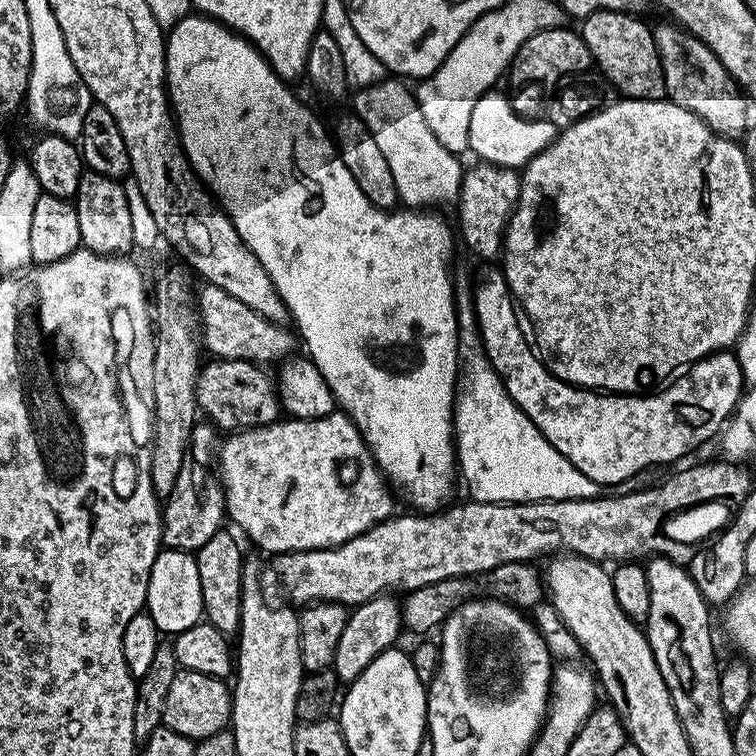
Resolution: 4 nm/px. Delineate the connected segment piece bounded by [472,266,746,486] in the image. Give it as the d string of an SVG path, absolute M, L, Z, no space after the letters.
M496 266L481 267L484 269L477 274L476 289L472 292L472 308L476 311L475 323L484 343L484 355L502 378L512 401L528 415L534 426L538 426L538 430L552 443L554 450L561 452L575 468L582 470L582 474L586 474L586 478L596 484L620 484L623 480L638 475L643 468L652 468L655 464L672 464L675 460L690 455L695 448L702 447L712 435L715 437L736 411L746 385L740 364L728 350L713 352L711 356L697 360L687 370L681 371L667 386L651 394L605 394L600 390L577 388L575 384L558 379L548 371L544 361L534 351L503 271L499 267L492 267Z

